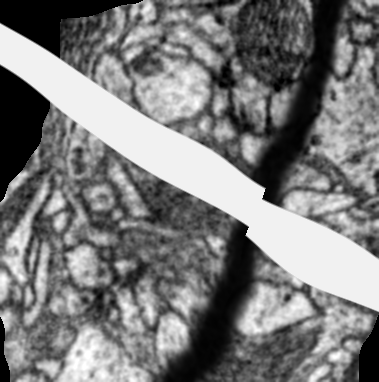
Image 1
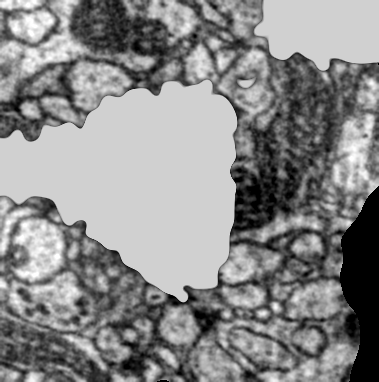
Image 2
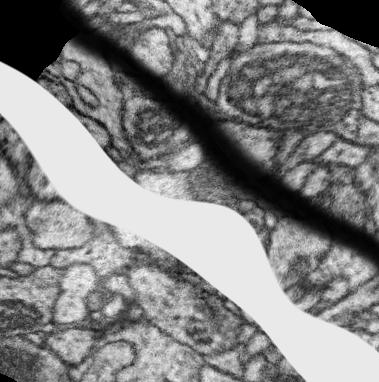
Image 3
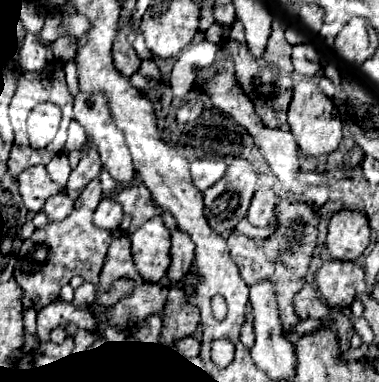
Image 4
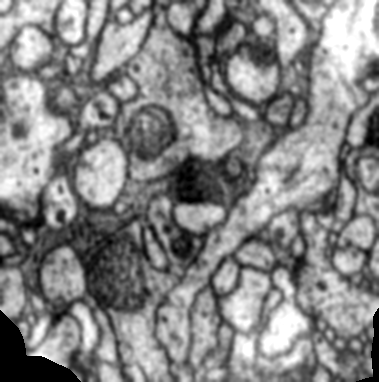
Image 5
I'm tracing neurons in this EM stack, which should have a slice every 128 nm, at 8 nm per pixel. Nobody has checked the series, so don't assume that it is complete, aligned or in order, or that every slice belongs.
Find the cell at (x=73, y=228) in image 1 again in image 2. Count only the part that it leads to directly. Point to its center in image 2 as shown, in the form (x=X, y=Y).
(x=145, y=326)

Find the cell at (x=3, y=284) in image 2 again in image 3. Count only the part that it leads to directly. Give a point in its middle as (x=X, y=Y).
(x=228, y=360)

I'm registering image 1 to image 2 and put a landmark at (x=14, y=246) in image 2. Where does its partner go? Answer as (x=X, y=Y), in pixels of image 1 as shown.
(x=161, y=61)

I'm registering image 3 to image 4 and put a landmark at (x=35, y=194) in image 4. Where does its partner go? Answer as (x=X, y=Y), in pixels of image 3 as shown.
(x=67, y=336)

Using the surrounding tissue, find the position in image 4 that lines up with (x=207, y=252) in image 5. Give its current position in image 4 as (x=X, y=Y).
(x=200, y=208)

